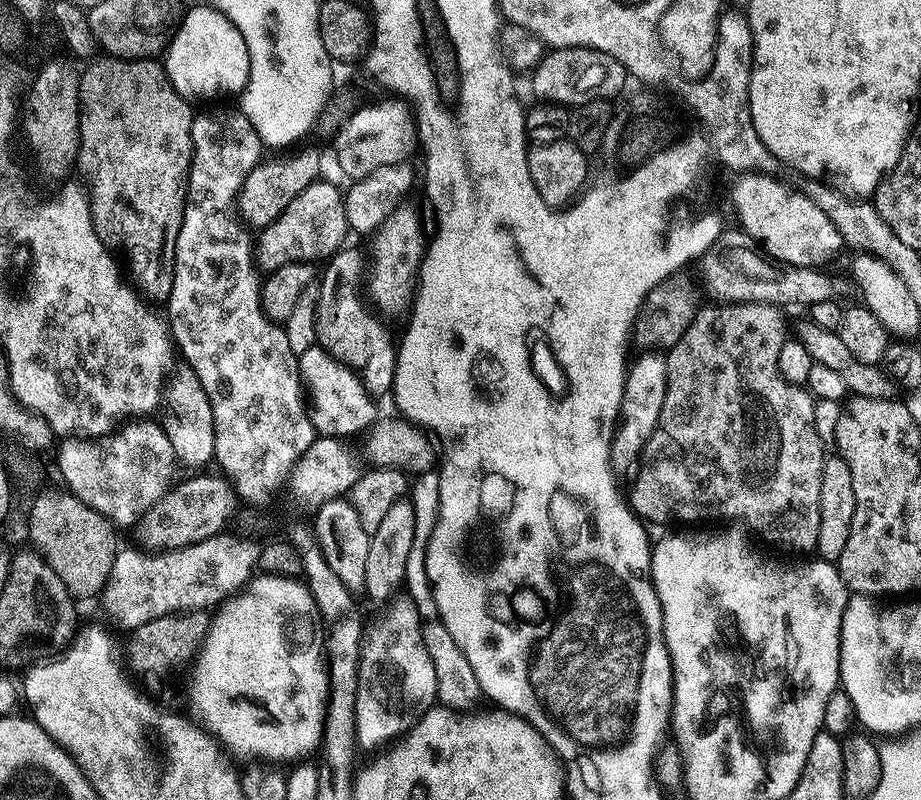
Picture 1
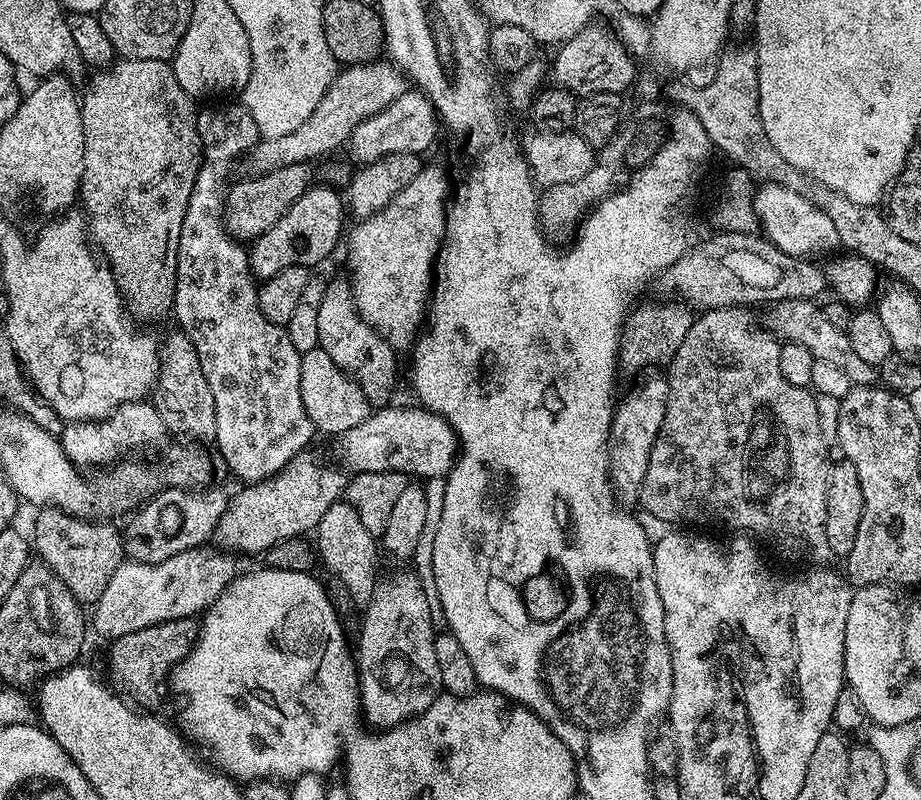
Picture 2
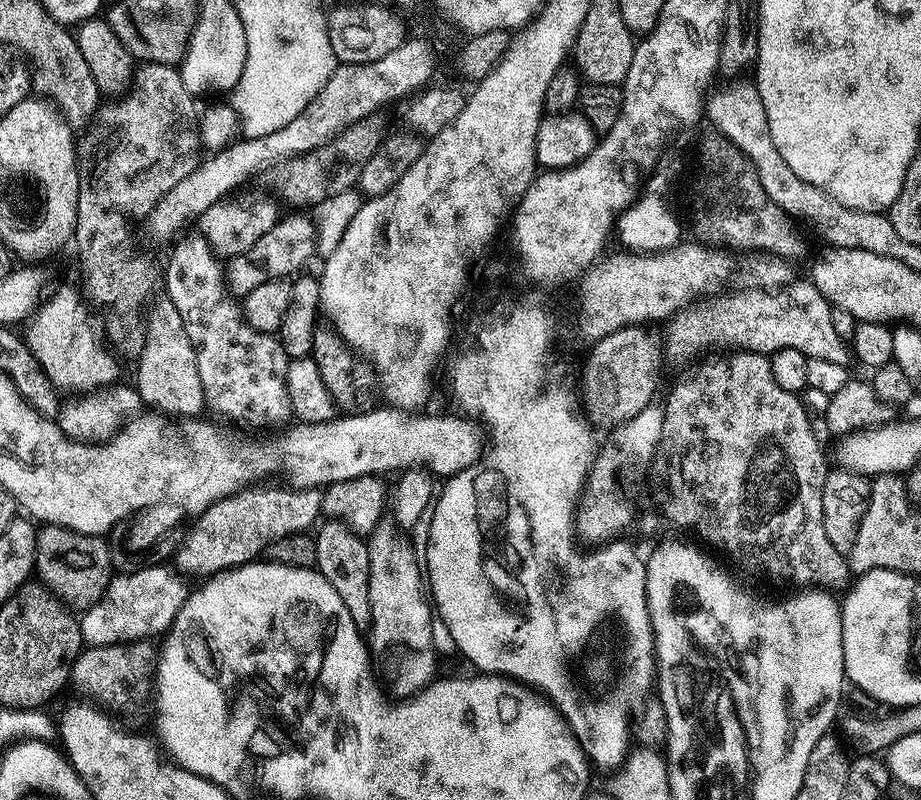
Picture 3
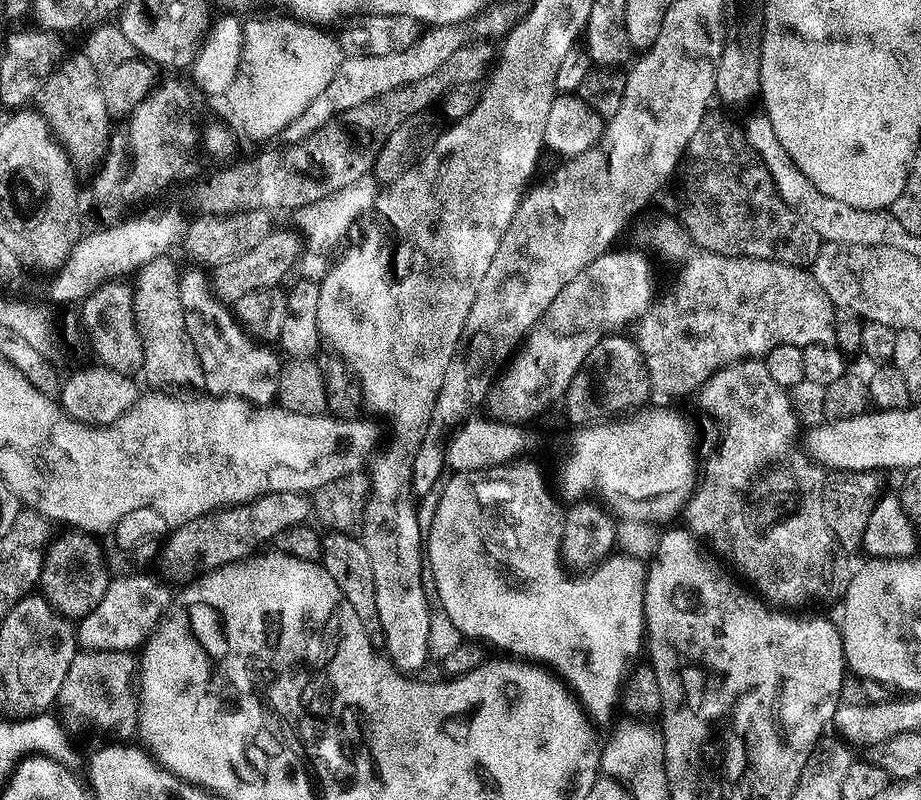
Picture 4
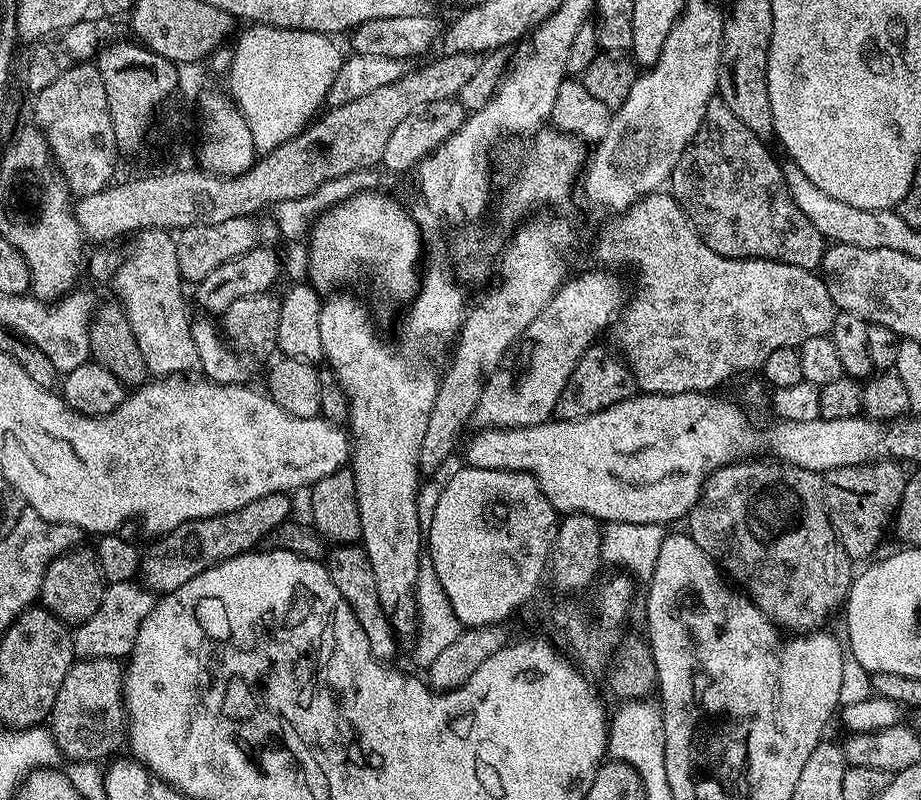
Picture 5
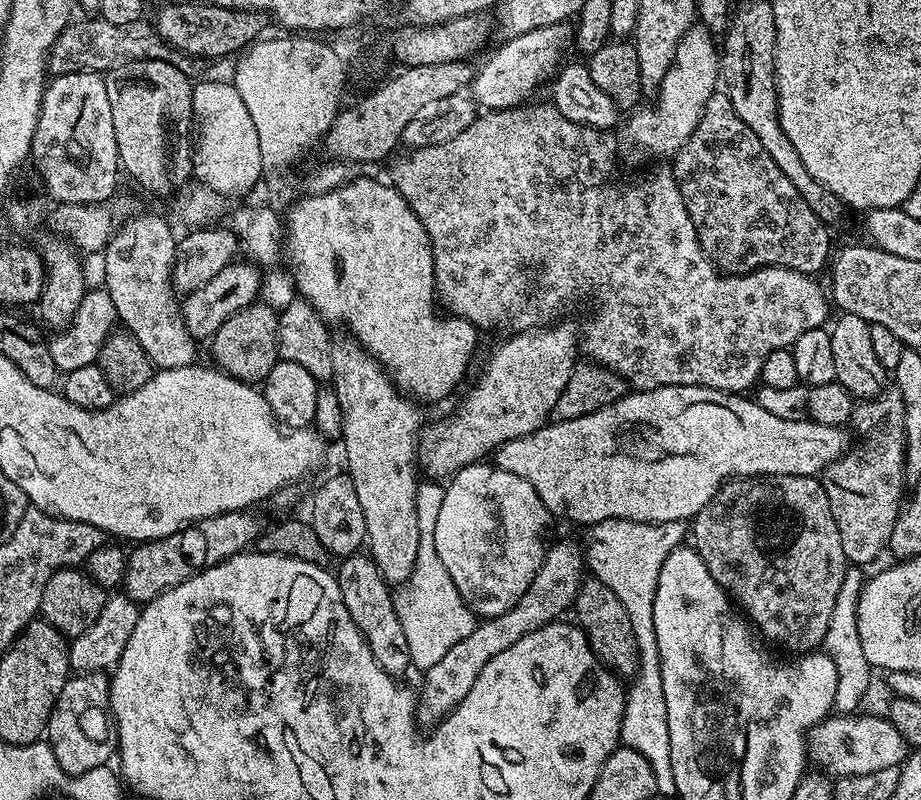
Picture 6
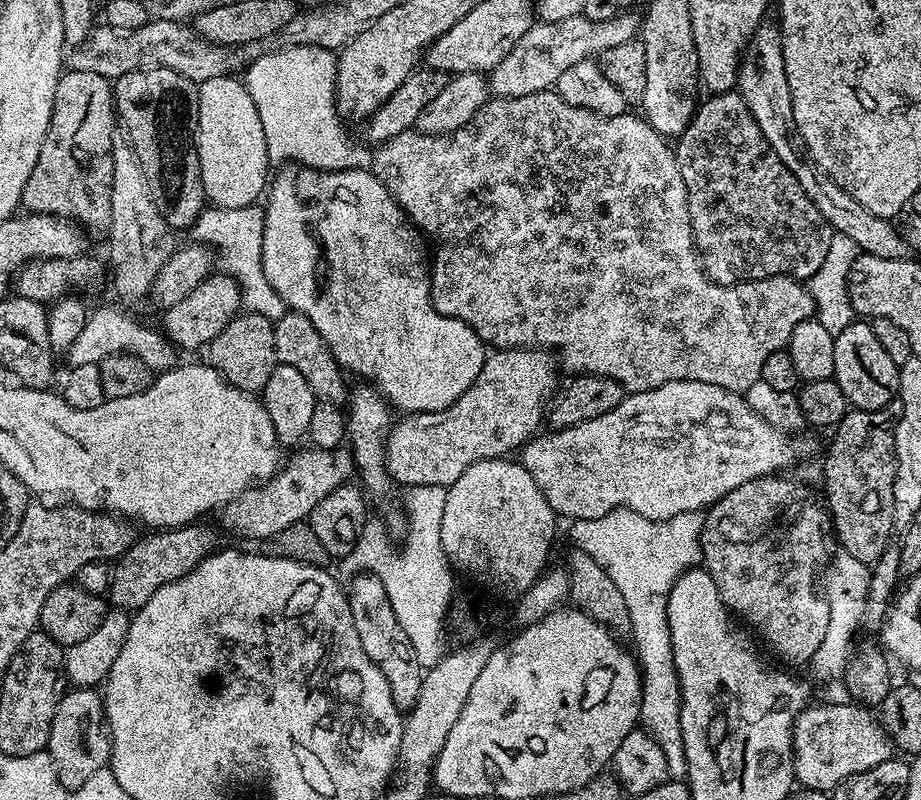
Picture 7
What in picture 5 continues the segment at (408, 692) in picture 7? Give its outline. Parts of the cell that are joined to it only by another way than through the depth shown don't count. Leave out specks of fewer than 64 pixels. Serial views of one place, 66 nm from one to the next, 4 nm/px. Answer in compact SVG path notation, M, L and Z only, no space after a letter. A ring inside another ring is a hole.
M356 544L333 547L327 553L326 567L334 586L338 586L338 594L346 598L354 618L358 618L358 626L366 630L366 642L370 642L370 654L374 654L374 658L381 662L391 661L388 659L396 652L396 632L392 629L393 621L378 598L378 582L374 582L374 570L363 547Z

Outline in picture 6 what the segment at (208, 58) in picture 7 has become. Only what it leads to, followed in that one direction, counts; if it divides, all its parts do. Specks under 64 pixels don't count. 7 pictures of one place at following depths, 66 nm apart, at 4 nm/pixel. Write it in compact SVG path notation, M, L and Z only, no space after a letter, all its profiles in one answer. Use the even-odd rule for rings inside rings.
M80 18L77 22L69 23L64 33L54 42L48 52L47 71L53 77L65 76L71 72L107 73L108 69L116 68L131 60L166 60L172 64L180 64L181 53L170 51L167 40L156 33L151 23L139 20L130 22L130 26L114 26L114 22L106 22L99 18Z

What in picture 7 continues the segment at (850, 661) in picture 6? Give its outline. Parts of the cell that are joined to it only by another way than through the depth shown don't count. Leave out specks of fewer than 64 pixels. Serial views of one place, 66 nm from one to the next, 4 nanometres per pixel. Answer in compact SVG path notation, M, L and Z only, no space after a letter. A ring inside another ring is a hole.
M843 550L837 551L829 559L822 572L822 598L830 606L830 626L826 629L826 639L818 646L818 654L810 662L810 669L820 680L836 680L829 686L829 697L840 698L845 695L846 684L841 677L847 673L850 657L853 655L852 639L856 636L856 627L860 619L865 619L868 605L868 587L872 581L869 565L850 558Z

